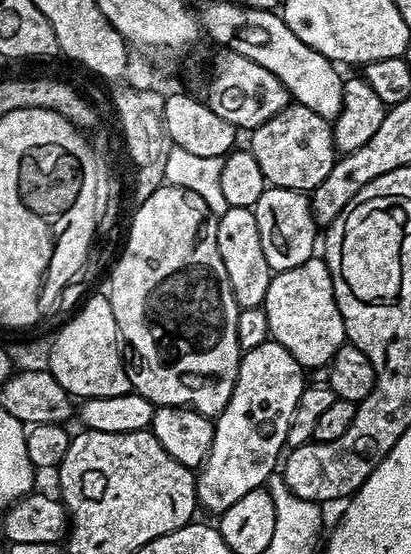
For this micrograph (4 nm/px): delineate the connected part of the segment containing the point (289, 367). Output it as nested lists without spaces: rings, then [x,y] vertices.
[[[267,341],[242,351],[232,397],[214,419],[212,449],[196,475],[198,502],[203,508],[215,513],[232,509],[244,493],[259,490],[275,474],[284,455],[296,401],[308,385],[307,376],[302,375],[304,368],[284,345]]]

